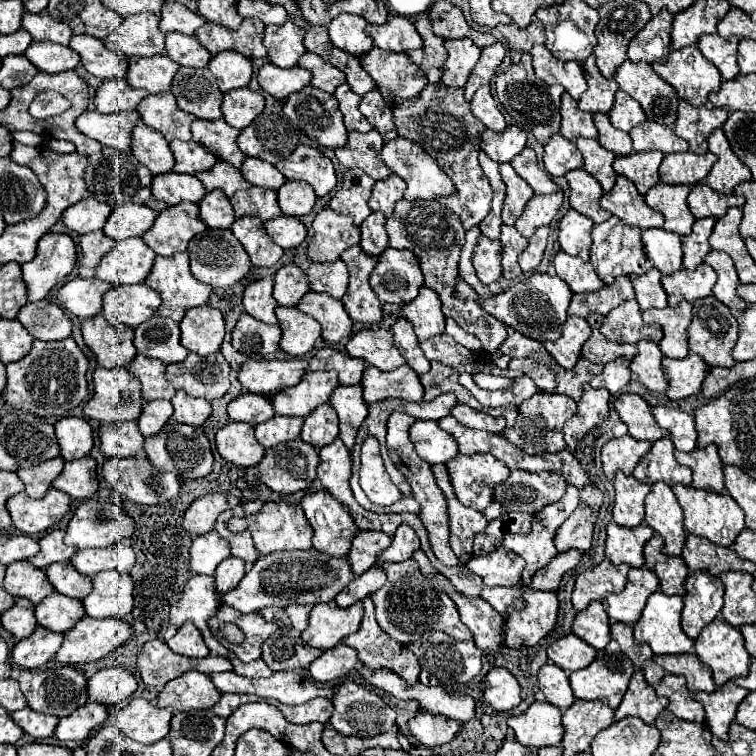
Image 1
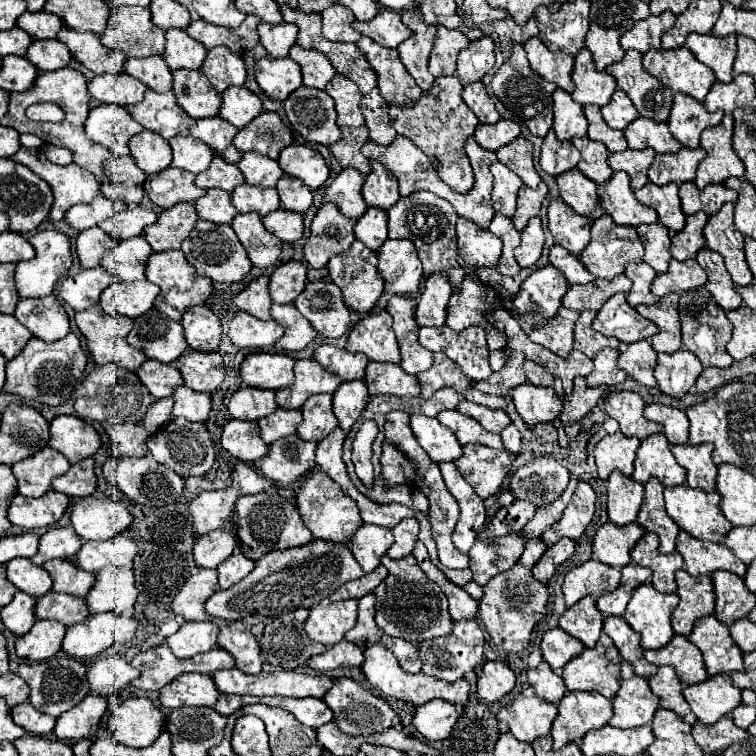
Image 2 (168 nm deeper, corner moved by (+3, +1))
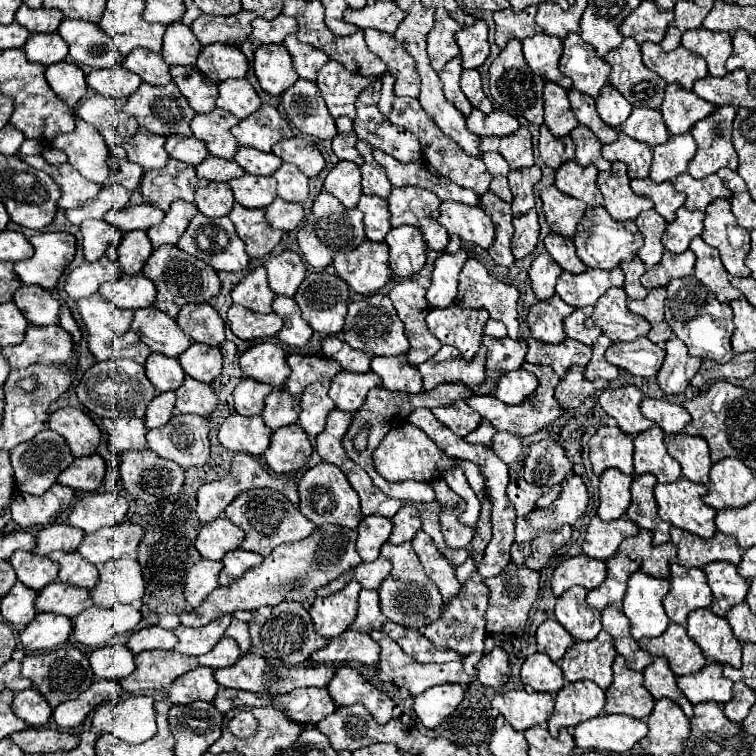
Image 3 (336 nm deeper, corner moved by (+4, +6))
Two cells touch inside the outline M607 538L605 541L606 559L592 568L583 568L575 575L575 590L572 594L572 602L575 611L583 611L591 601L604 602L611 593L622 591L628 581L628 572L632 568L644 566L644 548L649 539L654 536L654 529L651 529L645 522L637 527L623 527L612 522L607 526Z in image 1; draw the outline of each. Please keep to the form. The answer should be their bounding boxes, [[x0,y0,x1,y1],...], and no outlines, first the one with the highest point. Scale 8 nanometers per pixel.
[[604,522,654,568],[572,558,631,611]]

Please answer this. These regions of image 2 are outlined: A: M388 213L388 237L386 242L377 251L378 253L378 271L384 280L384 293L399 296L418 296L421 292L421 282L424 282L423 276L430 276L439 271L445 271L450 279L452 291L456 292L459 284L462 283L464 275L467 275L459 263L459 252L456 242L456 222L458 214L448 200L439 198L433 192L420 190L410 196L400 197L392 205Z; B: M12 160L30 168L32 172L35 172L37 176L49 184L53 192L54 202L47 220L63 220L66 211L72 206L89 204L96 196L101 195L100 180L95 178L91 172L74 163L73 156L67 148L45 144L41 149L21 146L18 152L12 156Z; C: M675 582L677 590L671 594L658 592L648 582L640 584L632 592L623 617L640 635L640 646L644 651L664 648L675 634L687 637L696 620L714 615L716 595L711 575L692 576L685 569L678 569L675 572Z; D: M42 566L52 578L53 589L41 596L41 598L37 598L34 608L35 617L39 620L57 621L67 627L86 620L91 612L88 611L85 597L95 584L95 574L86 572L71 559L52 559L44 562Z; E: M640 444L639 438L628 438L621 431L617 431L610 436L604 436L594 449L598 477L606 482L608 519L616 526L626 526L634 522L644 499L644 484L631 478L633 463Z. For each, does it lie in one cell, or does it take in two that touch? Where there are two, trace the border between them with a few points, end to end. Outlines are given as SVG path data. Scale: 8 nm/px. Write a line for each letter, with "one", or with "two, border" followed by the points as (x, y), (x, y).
A: two, border (389, 238), (409, 239), (414, 244), (417, 258), (422, 266), (423, 275)
B: two, border (42, 148), (43, 153), (54, 163), (66, 165), (72, 160)
C: two, border (674, 593), (679, 597), (670, 616), (671, 628), (675, 633)
D: two, border (52, 589), (68, 593), (84, 598)
E: two, border (630, 477), (615, 469), (607, 477), (606, 481)

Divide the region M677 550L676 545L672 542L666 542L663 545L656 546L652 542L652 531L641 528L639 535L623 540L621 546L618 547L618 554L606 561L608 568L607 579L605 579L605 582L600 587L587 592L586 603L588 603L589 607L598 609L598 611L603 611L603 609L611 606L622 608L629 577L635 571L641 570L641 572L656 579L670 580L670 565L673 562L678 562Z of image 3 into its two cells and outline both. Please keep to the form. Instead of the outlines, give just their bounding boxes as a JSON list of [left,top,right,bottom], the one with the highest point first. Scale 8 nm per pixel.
[[618,529,677,580],[586,554,640,611]]

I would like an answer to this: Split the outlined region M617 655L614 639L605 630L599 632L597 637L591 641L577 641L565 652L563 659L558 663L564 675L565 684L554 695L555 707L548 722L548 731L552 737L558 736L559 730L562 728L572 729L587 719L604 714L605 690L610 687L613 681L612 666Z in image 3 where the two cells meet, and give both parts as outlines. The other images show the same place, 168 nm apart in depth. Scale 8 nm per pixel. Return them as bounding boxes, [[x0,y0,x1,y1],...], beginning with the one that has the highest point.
[[558,630,617,690],[548,680,605,737]]

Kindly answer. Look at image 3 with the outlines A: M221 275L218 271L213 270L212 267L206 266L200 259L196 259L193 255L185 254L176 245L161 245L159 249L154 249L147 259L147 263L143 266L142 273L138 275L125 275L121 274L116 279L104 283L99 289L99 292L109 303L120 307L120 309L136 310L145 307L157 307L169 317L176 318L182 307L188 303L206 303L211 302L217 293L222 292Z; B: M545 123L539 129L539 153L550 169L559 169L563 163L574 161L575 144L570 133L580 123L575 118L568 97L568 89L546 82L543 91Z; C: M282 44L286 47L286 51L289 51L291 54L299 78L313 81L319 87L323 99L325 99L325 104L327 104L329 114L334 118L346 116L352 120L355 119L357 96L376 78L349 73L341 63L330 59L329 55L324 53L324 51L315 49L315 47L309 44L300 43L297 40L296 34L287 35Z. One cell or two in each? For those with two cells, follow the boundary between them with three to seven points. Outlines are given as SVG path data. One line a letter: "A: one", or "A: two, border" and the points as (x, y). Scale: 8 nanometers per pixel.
A: two, border (141, 274), (144, 274), (154, 284), (156, 289), (154, 304)
B: two, border (545, 123), (545, 126), (553, 134), (569, 135)
C: two, border (330, 59), (316, 73), (314, 82)

